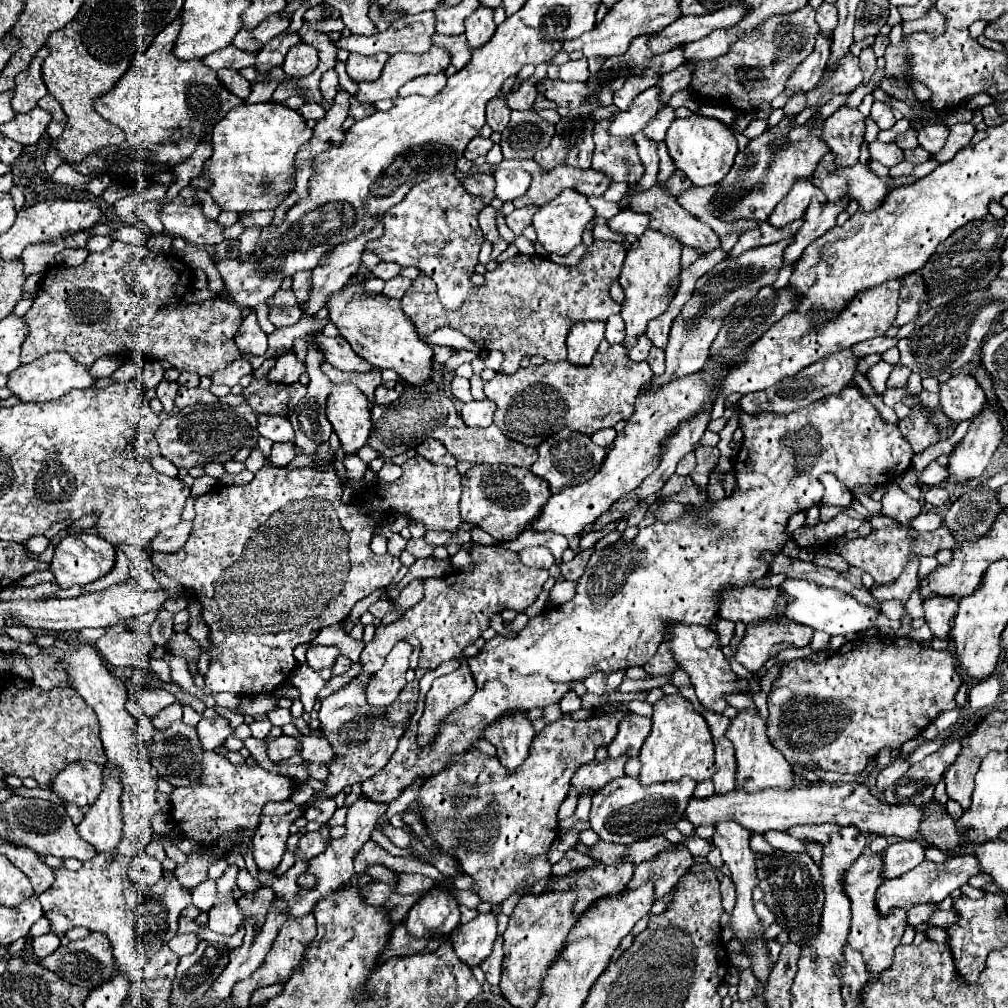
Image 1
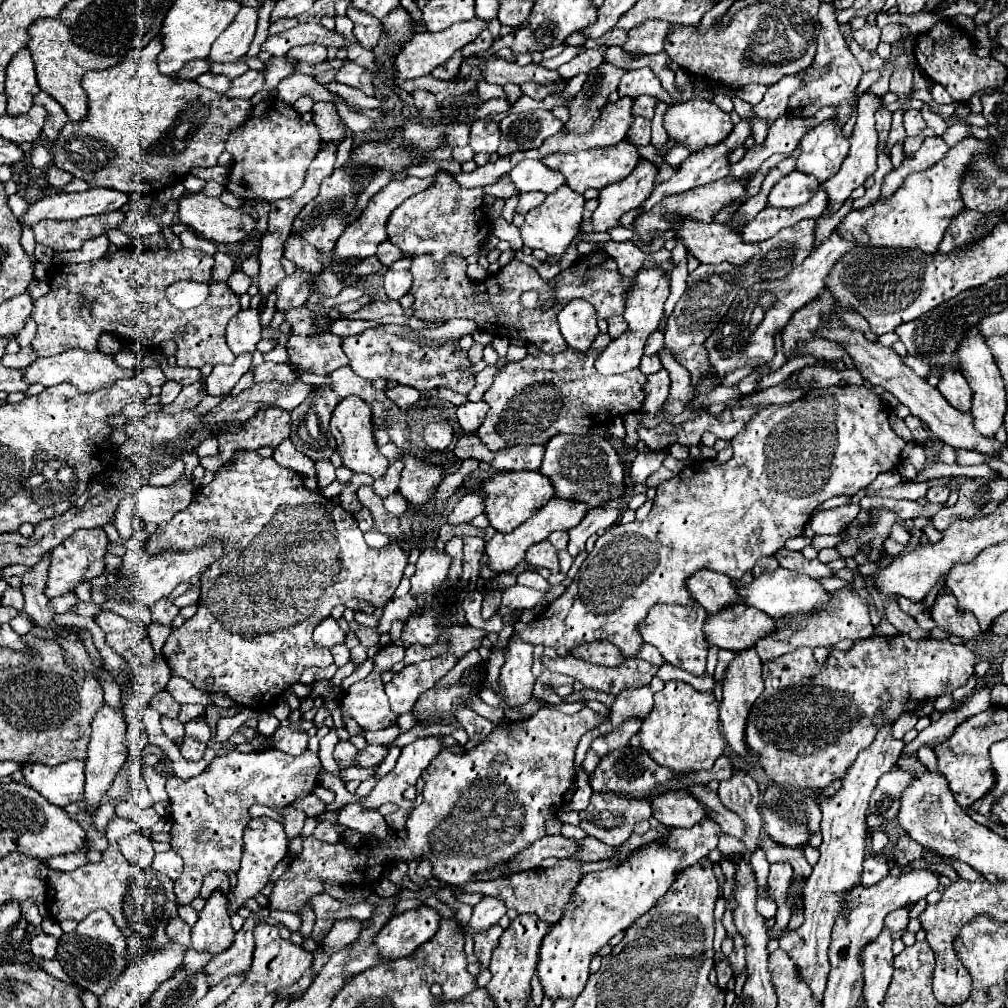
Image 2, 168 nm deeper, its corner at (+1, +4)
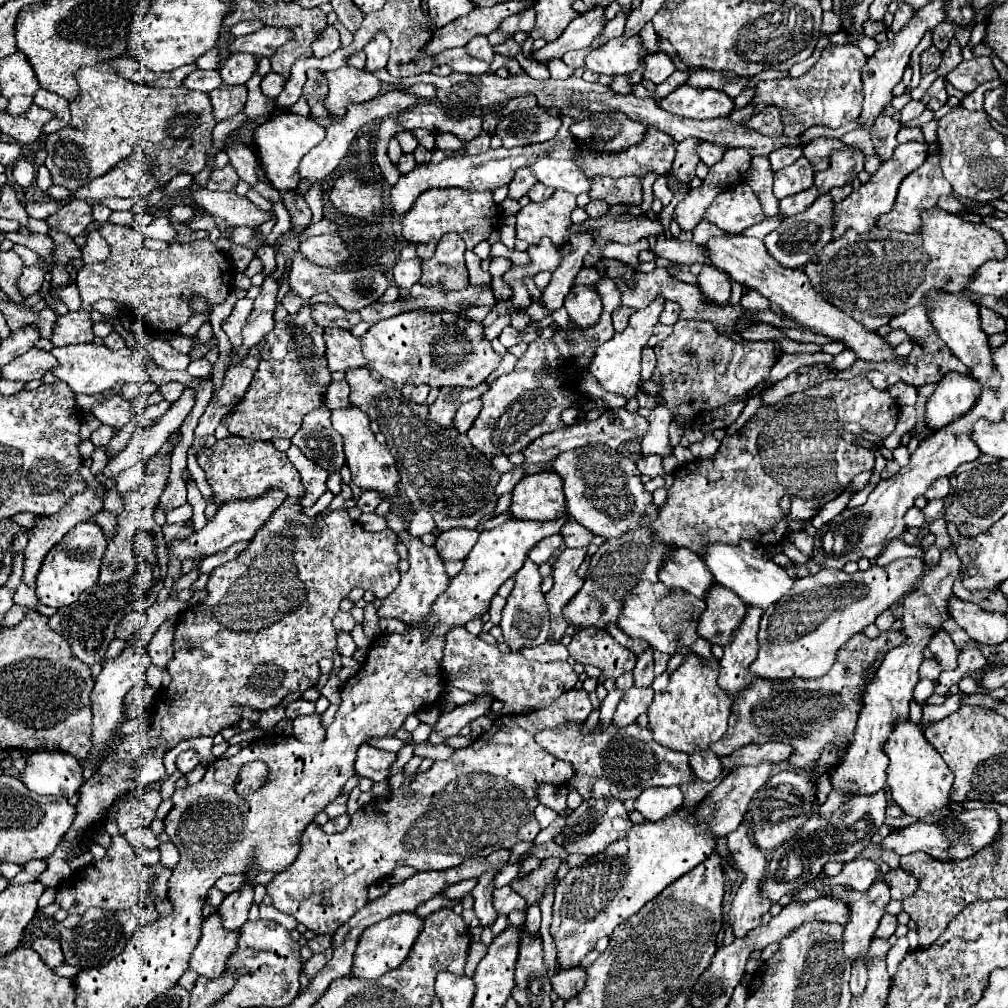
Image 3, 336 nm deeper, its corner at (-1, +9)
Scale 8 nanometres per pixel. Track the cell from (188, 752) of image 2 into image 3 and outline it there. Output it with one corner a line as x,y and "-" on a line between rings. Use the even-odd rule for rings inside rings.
186,750
186,752
182,752
182,754
178,756
176,766
178,766
178,770
180,770
182,774
186,774
186,772
190,772
198,762
200,762
198,752
196,752
196,750

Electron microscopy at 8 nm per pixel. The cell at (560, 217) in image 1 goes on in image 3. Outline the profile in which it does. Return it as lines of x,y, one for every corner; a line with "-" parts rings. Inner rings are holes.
556,190
540,204
530,202
516,214
516,236
528,244
538,244
540,238
548,236
556,246
560,246
572,226
570,214
574,208
576,196
564,190

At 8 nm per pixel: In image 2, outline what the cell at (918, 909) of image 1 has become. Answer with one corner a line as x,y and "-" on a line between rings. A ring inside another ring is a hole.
904,907
892,911
892,913
886,917
886,921
884,921
884,925
886,925
892,933
906,929
906,923
908,923
908,909
904,909

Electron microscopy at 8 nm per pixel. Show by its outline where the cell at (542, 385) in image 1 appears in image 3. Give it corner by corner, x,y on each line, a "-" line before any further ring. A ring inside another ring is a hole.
600,278
598,292
604,300
604,310
600,322
594,328
590,328
596,332
570,328
558,330
556,336
550,340
536,338
528,344
526,354
516,362
514,372
510,372
508,376
500,376
490,384
488,392
484,392
482,396
484,408
474,420
472,428
468,430
468,438
476,450
484,452
486,456
512,454
520,452
532,440
546,432
566,428
566,424
560,418
562,412
574,406
578,400
584,400
580,392
580,382
584,380
584,374
588,374
588,364
596,348
614,336
610,314
614,308
620,306
620,292
616,290
616,284
608,278

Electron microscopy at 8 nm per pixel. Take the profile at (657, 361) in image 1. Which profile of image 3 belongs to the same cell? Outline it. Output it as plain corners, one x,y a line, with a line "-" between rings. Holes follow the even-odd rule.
646,346
646,348
642,350
642,380
650,380
654,368
656,368
654,350
652,350
650,346

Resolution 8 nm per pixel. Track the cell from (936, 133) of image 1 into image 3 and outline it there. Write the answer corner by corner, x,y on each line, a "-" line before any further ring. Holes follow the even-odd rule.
910,100
904,108
902,108
902,112
900,112
900,122
902,124
908,124
910,120
914,120
914,118
918,118
922,112
924,112
924,104
922,102
916,102
916,100

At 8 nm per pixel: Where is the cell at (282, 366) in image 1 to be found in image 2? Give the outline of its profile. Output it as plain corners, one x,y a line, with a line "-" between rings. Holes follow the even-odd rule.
330,331
316,335
292,335
288,341
288,353
294,353
294,361
298,361
304,371
330,375
338,367
350,363
340,345
342,337
336,337

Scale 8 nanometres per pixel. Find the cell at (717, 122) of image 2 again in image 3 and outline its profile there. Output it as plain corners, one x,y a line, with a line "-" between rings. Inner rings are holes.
680,86
666,98
662,98
660,106
676,116
694,118
694,120
710,120
710,118
728,118
732,114
734,102
718,90
700,90
690,86

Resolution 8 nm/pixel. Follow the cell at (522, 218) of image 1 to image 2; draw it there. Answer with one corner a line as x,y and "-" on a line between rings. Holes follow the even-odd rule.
530,191
530,193
520,193
520,201
518,201
518,207
516,211
518,213
528,213
530,209
542,205
546,199
544,193
538,193
538,191

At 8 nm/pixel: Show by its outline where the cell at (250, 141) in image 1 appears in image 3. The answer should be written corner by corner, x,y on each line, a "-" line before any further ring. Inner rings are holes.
282,110
280,114
272,114
268,118
268,122
260,124
254,132
254,152
260,154
260,166
266,172
268,182
280,190
294,190
300,182
298,176
298,166
300,160
304,158
304,154
308,154
320,140
324,140
324,128
320,124
316,124
314,120
306,118
306,116
298,116
292,114
290,110

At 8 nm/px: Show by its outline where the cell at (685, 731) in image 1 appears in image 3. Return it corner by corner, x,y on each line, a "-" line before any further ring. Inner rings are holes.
688,654
686,662
670,674
670,684
666,690
654,694
648,708
648,726
658,744
676,752
694,754
698,748
708,750
710,744
724,736
730,716
730,700
726,692
720,690
716,676
718,662
712,658
708,660
708,666
700,666
698,656
694,654

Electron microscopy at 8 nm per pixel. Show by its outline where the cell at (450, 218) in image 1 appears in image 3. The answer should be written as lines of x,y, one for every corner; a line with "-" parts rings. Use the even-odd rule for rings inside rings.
464,188
428,190
418,196
416,204
404,216
402,236
412,244
436,244
446,232
456,232
466,242
466,248
474,248
498,228
498,206
496,212
494,206
492,192
472,192

